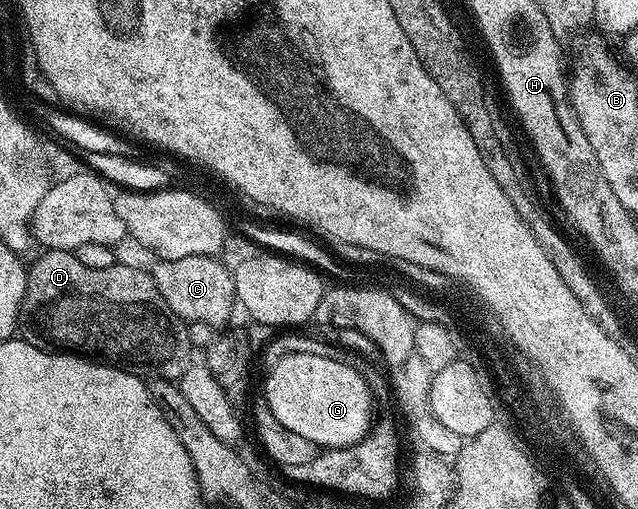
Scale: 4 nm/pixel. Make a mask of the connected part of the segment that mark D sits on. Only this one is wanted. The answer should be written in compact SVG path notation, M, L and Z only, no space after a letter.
M50 249L42 254L33 266L28 266L25 294L17 307L19 333L24 340L33 345L44 343L57 351L92 355L106 365L116 365L118 369L149 373L174 383L179 381L191 364L189 356L193 353L189 346L189 333L185 330L188 328L186 322L176 317L167 307L148 268L136 269L133 265L121 263L102 269L86 267L79 263L76 252L67 249Z

